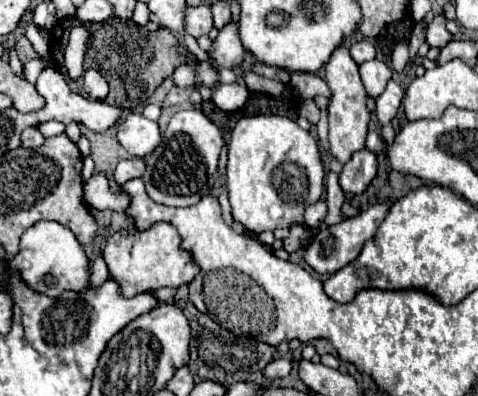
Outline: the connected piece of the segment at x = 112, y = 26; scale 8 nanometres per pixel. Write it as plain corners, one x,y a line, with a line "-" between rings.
74,17
62,21
66,21
62,25
62,33
68,33
72,25
84,25
88,29
90,41
86,57
110,85
110,93
104,99
108,105
124,109
124,105
134,107
146,103
146,99
156,91
156,87
166,77
170,77
176,67
186,63
186,49
164,27
160,27
158,31
148,31
146,27
140,27
130,19
124,21
118,17
110,17
102,23
80,23
74,21

